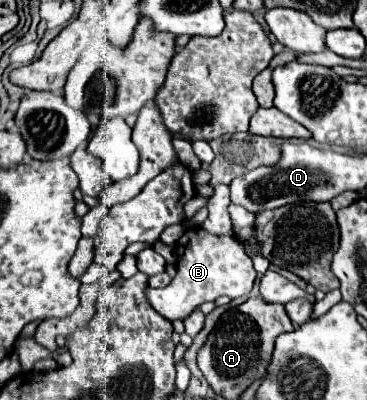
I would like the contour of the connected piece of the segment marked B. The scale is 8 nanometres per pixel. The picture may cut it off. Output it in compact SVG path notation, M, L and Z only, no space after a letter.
M190 228L182 234L186 240L178 240L178 274L166 288L146 288L146 298L152 308L162 314L166 320L186 318L202 302L216 300L218 296L238 298L246 296L252 290L256 270L252 260L244 252L242 242L234 236L214 236L204 228Z

